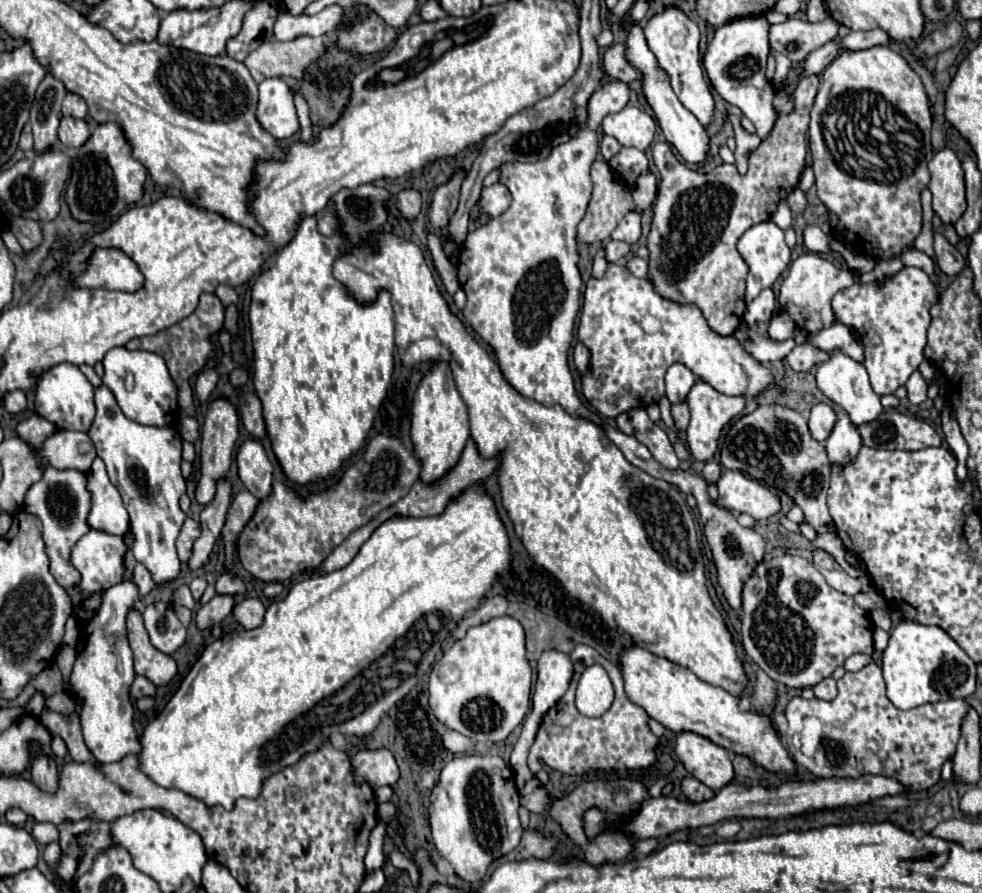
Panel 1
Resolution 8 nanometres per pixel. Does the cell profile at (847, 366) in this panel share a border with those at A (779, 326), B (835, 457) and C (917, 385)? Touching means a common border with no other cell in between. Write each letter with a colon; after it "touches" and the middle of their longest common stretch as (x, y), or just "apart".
A: apart
B: touches (849, 418)
C: apart

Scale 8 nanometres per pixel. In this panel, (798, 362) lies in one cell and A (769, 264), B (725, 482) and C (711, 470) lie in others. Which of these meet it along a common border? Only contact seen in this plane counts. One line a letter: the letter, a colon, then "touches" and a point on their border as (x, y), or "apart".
A: apart
B: apart
C: apart

